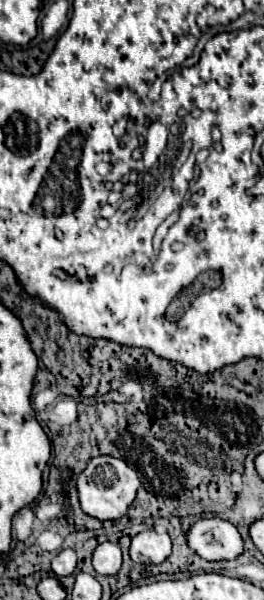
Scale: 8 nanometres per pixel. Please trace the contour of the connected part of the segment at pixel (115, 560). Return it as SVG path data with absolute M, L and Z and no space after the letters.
M103 541L93 549L93 569L101 575L115 575L121 569L121 549L117 543Z

